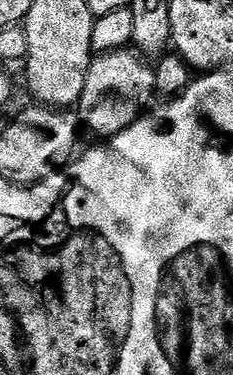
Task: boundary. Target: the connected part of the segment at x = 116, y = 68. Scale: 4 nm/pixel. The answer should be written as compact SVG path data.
M133 49L113 50L111 54L99 54L91 61L88 76L84 76L84 92L80 92L76 117L85 129L87 126L98 137L95 139L109 140L115 138L120 132L124 132L124 128L128 128L137 118L142 117L153 98L156 98L154 66L145 57L135 53Z

